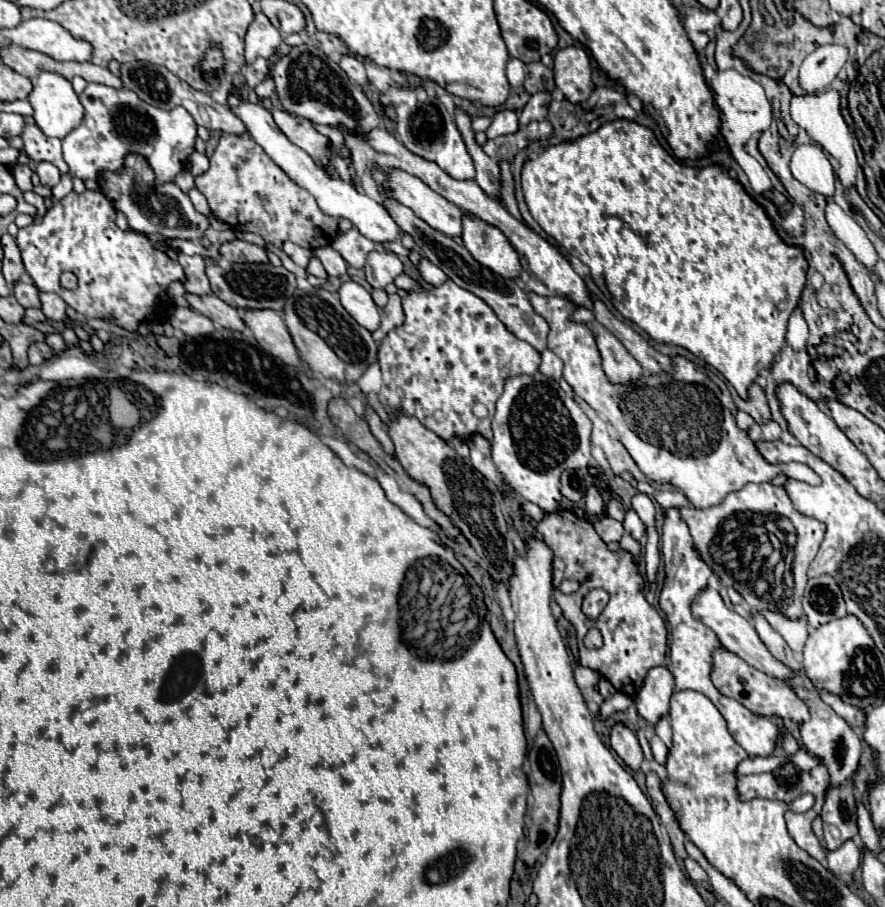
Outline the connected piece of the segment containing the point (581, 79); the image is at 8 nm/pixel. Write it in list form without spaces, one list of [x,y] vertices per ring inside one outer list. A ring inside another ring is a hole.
[[[567,47],[555,55],[555,85],[571,103],[585,103],[593,91],[591,63],[581,47]]]

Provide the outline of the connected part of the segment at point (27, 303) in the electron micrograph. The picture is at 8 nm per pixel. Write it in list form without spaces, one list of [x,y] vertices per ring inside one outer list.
[[[15,283],[15,297],[17,301],[27,309],[27,307],[41,307],[41,301],[39,301],[39,289],[33,285],[33,283]]]

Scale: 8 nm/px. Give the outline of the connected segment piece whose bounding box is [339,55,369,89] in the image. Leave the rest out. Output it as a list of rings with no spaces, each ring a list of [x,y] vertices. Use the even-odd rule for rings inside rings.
[[[345,55],[345,57],[341,57],[341,69],[349,75],[349,79],[351,81],[355,81],[357,85],[361,85],[363,89],[367,87],[367,73],[365,73],[365,67],[363,67],[363,63],[359,61],[359,59],[355,59],[353,55]]]

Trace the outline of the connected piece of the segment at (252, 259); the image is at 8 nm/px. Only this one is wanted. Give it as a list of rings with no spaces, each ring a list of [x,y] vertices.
[[[231,241],[231,243],[225,243],[221,245],[221,257],[229,263],[267,263],[267,251],[253,245],[253,243],[247,243],[247,241]]]

